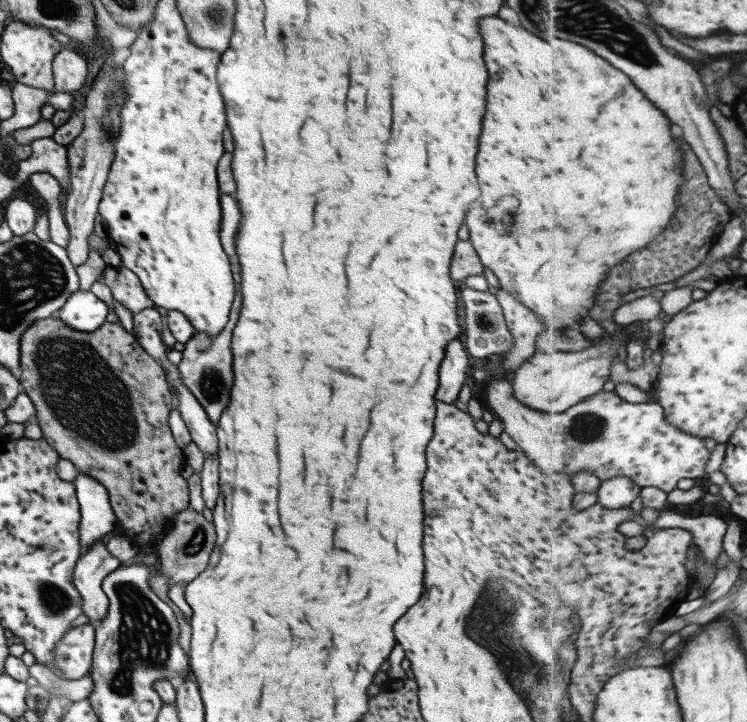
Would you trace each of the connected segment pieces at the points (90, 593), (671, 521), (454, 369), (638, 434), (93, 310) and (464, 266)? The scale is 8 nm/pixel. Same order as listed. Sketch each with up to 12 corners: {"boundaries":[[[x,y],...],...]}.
{"boundaries":[[[99,540],[74,564],[72,583],[93,628],[108,598],[102,580],[119,564]],[[660,511],[655,529],[681,528],[694,535],[703,559],[713,566],[724,551],[728,529],[715,514],[687,516]],[[447,342],[434,398],[453,404],[464,384],[466,350]],[[510,375],[486,408],[543,474],[677,489],[707,476],[705,440],[657,402],[602,391],[531,410]],[[79,289],[54,315],[73,330],[104,323],[107,304]],[[457,239],[448,270],[451,280],[482,275],[472,244]]]}

